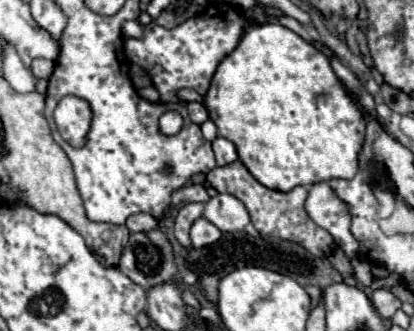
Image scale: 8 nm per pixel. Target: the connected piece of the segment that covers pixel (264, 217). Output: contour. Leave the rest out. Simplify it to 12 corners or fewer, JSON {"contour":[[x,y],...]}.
{"contour":[[242,161],[214,167],[206,185],[246,205],[266,237],[328,257],[332,235],[304,211],[306,187],[258,183]]}

